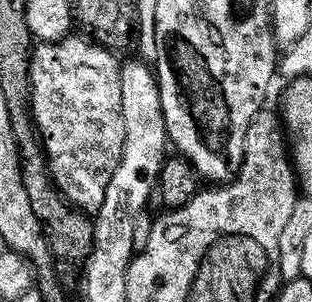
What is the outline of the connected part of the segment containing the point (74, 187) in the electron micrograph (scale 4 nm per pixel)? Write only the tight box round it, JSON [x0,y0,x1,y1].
[29,33,123,213]

